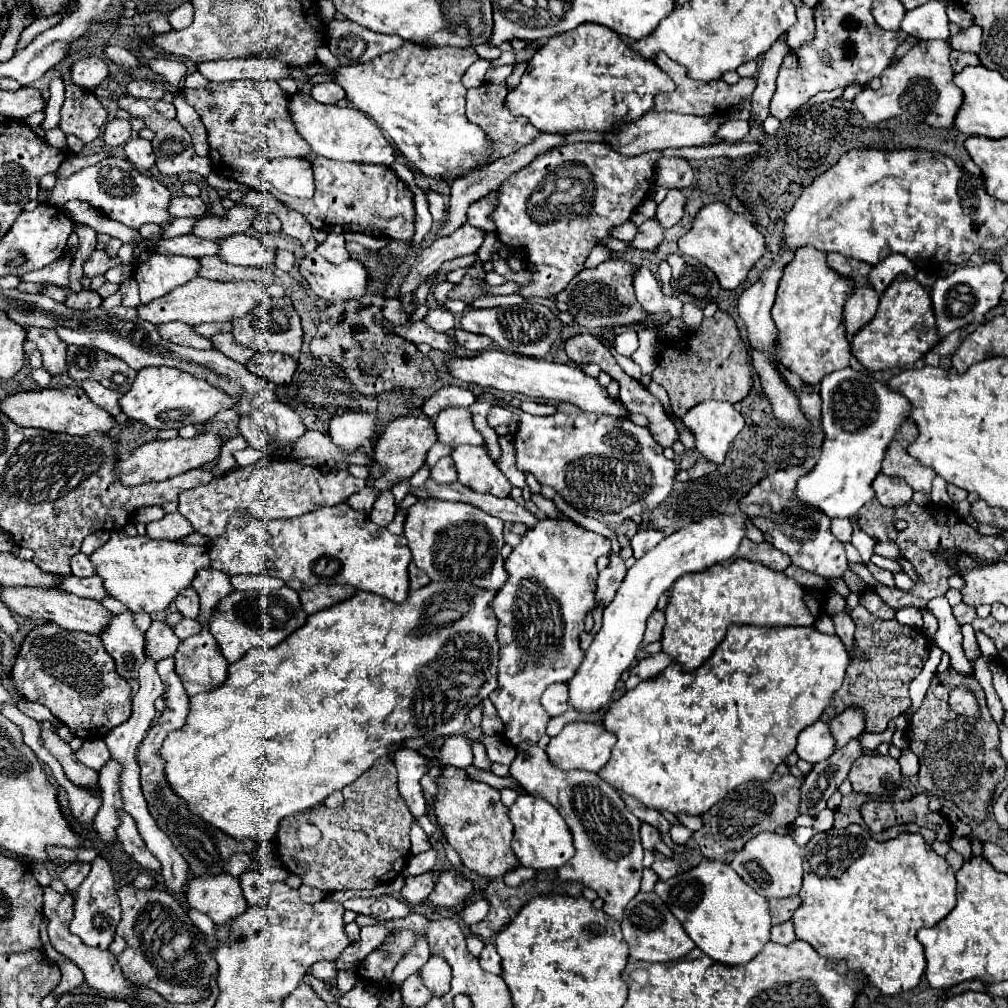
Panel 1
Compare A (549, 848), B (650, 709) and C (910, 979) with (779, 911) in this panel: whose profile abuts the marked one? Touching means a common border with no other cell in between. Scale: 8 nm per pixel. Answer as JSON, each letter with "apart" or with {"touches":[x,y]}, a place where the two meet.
{"A":"apart","B":"apart","C":{"touches":[796,908]}}

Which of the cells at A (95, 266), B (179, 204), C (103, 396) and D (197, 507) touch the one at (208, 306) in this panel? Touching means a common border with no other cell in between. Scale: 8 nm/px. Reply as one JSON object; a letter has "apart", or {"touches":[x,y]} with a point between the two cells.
{"A":"apart","B":"apart","C":"apart","D":"apart"}

